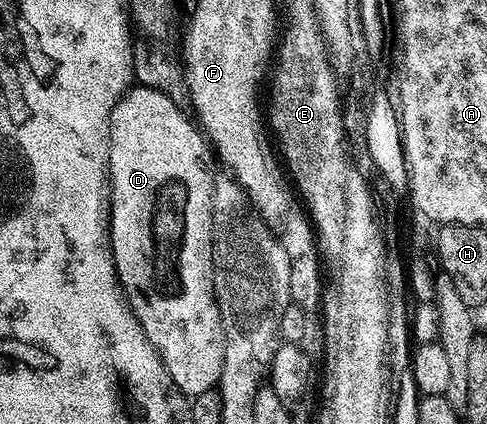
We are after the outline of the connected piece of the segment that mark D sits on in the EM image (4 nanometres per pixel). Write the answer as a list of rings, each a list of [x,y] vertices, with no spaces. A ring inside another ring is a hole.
[[[137,84],[135,87],[129,88],[128,92],[124,94],[123,97],[120,98],[120,102],[114,107],[114,111],[110,115],[110,123],[108,124],[108,180],[110,182],[110,236],[112,239],[112,258],[114,259],[114,263],[116,264],[116,274],[118,275],[118,279],[120,280],[120,288],[124,291],[124,297],[128,300],[129,307],[132,308],[132,313],[138,319],[138,323],[142,327],[142,331],[146,331],[146,339],[150,339],[150,343],[155,347],[158,351],[158,355],[162,359],[162,363],[166,367],[166,371],[170,375],[170,379],[180,388],[180,392],[184,394],[185,397],[191,399],[198,395],[201,395],[202,392],[206,392],[210,389],[216,389],[220,383],[220,376],[222,375],[222,363],[224,362],[224,336],[222,335],[222,319],[220,318],[220,312],[218,311],[218,303],[216,302],[216,296],[214,295],[214,283],[212,282],[212,235],[214,232],[214,181],[213,178],[208,178],[208,173],[204,170],[204,165],[200,160],[204,157],[204,145],[206,149],[206,138],[201,132],[199,128],[194,124],[193,118],[191,116],[188,117],[184,114],[185,110],[181,108],[181,106],[175,105],[173,101],[170,100],[166,95],[162,95],[162,91],[158,91],[157,89],[149,89],[148,86]],[[182,177],[188,177],[188,275],[182,275],[182,277],[188,277],[188,279],[184,279],[184,291],[182,293],[178,293],[180,297],[178,299],[174,299],[174,305],[170,305],[170,311],[168,311],[168,305],[166,305],[166,311],[164,311],[164,307],[162,307],[162,301],[160,301],[160,289],[158,291],[154,291],[154,287],[150,285],[150,251],[152,251],[152,245],[154,245],[154,235],[158,233],[158,227],[162,229],[164,225],[166,225],[166,219],[168,219],[168,251],[172,253],[172,249],[176,249],[176,243],[178,241],[182,241],[184,237],[186,237],[186,227],[180,227],[180,207],[182,207],[182,183],[184,183],[184,179]]]

